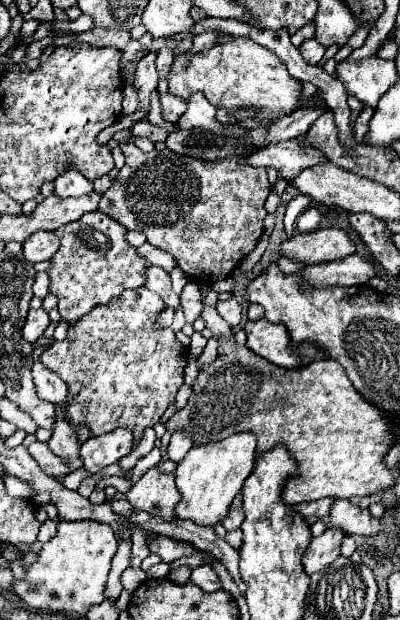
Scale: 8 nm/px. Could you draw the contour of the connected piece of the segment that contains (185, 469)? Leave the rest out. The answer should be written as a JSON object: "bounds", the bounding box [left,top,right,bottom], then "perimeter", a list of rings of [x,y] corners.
{"bounds":[174,432,256,526],"perimeter":[[[238,432],[220,442],[194,444],[178,464],[174,476],[176,486],[182,494],[180,504],[176,506],[176,516],[180,520],[192,520],[202,526],[214,526],[222,522],[228,514],[228,508],[234,496],[242,490],[244,480],[252,474],[256,462],[256,436],[252,432]]]}

